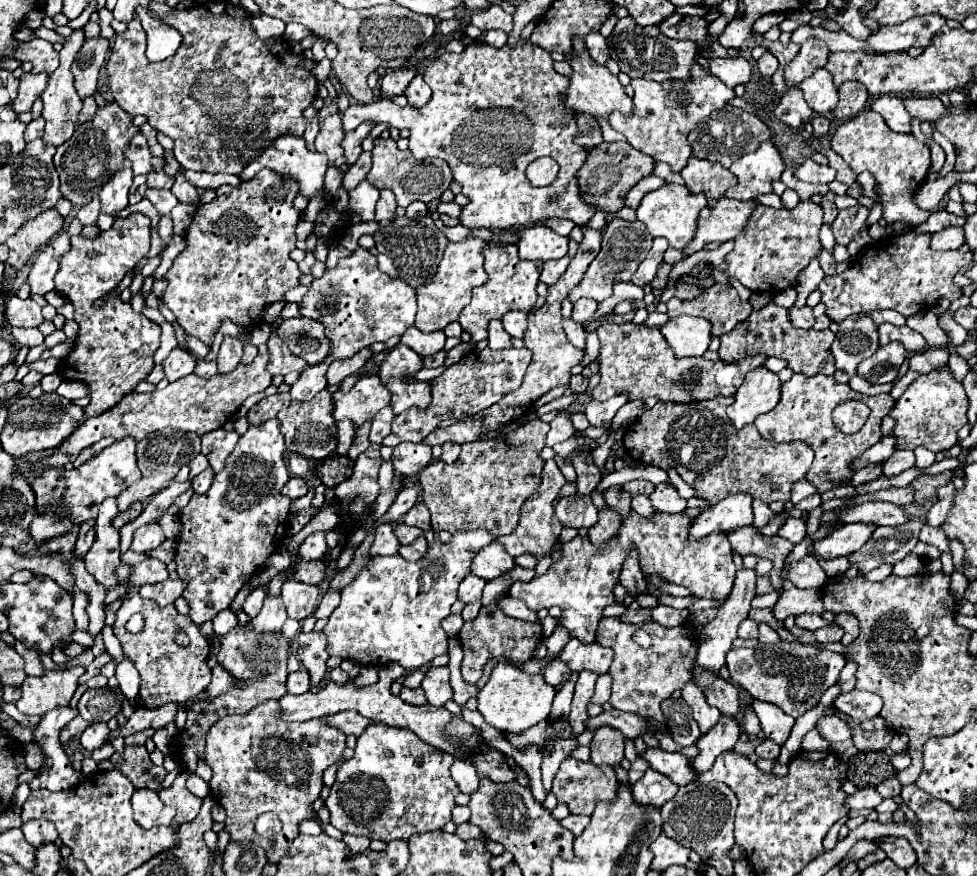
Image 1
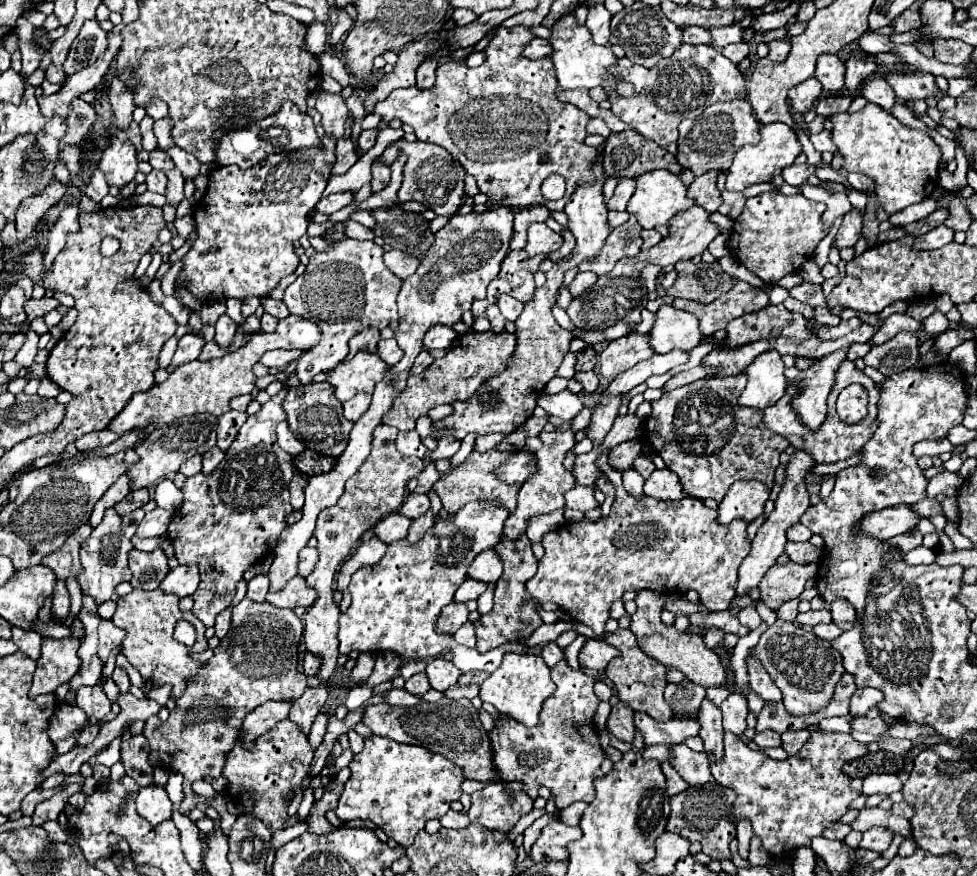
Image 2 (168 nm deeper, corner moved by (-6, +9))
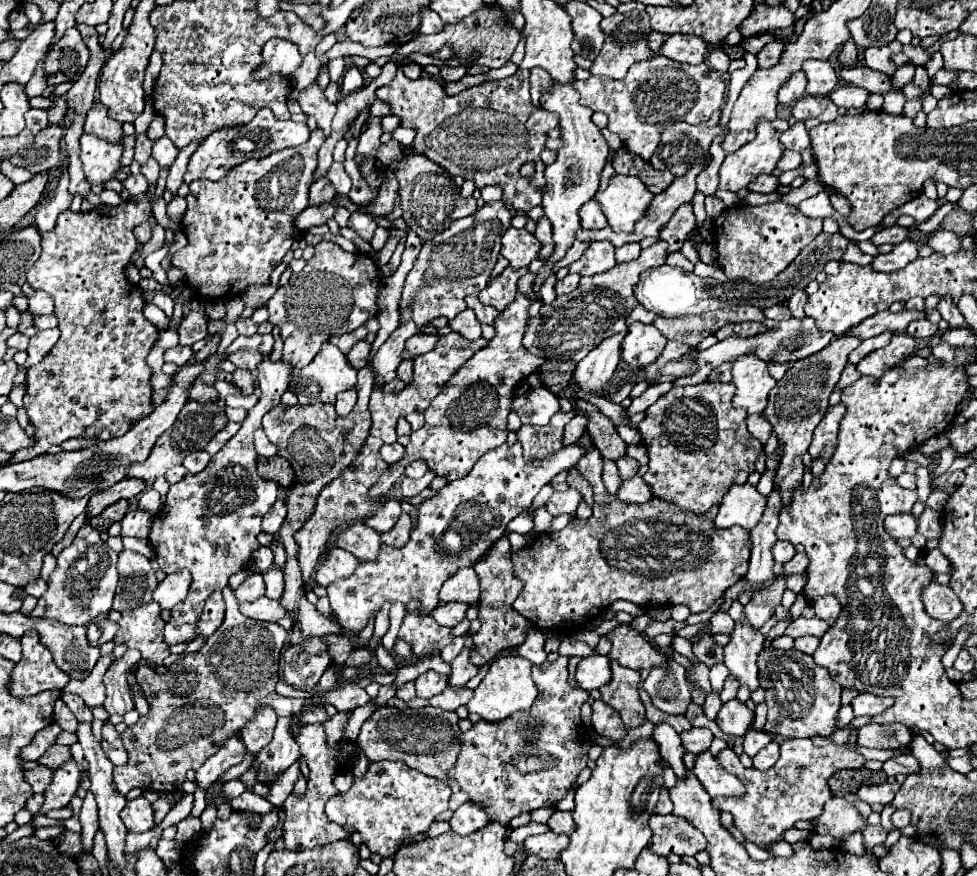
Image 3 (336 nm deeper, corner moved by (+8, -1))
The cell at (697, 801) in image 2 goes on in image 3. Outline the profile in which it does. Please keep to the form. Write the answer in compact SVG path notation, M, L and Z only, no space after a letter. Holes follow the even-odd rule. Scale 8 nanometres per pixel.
M667 814L667 816L651 816L649 826L653 832L653 838L649 840L647 848L653 854L669 856L669 854L697 854L705 850L707 840L705 836L693 828L687 820L681 820L679 816Z

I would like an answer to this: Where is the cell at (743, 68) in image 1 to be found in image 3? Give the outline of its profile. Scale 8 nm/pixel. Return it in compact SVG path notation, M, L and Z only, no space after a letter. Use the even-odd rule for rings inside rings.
M711 48L709 56L707 56L707 62L719 74L727 74L727 70L729 70L729 56L721 48Z

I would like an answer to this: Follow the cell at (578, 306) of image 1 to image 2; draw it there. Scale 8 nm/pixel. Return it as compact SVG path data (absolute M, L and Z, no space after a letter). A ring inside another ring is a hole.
M579 272L577 278L575 278L575 280L571 282L571 286L569 286L569 292L573 294L573 298L579 298L579 296L583 296L595 282L597 282L597 276L595 276L593 272Z

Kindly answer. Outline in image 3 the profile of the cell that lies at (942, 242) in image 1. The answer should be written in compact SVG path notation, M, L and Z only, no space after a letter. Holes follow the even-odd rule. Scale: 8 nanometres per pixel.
M905 240L897 246L893 246L893 250L889 254L879 254L873 258L871 268L877 272L895 272L905 268L909 262L917 260L919 252L917 252L917 244L913 240Z

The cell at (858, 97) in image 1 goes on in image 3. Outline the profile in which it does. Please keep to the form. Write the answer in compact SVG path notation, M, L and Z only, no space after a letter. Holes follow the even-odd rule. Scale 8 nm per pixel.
M853 40L843 44L843 48L839 52L839 64L841 66L855 66L857 64L857 46L853 44Z

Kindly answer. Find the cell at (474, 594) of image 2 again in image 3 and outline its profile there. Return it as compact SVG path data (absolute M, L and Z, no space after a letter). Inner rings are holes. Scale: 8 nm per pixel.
M449 602L449 604L443 604L443 606L437 606L435 612L431 614L435 618L437 624L445 626L445 628L453 628L457 626L463 618L465 618L465 612L467 612L467 604L461 604L461 602Z

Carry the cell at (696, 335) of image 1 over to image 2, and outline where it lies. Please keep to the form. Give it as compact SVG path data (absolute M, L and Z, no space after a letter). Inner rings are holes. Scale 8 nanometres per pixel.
M661 306L657 310L657 322L651 330L651 346L657 354L671 350L693 350L705 336L699 330L699 318L691 312L675 310L673 306Z

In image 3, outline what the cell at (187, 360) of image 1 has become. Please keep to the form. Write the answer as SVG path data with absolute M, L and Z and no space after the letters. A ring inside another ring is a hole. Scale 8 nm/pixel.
M175 346L165 352L165 362L173 362L177 366L183 366L191 356L193 356L191 346Z

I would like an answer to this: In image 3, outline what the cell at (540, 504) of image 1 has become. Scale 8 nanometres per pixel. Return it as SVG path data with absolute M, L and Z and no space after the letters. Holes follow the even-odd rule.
M559 410L547 426L533 428L533 425L522 425L521 428L517 430L517 438L519 438L519 442L523 444L525 458L535 460L535 458L543 458L543 456L549 456L549 454L561 450L565 424L567 424L575 414L577 414L575 410L571 410L571 412L561 412L561 410Z

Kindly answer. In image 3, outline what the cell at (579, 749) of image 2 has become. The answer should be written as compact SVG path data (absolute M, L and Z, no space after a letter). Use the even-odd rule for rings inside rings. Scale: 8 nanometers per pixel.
M559 656L555 662L543 662L539 666L533 666L533 682L539 694L529 712L517 712L509 716L509 720L501 720L497 724L479 720L469 732L461 734L461 750L455 766L449 770L449 778L453 778L461 786L461 790L469 794L471 802L481 804L487 810L489 822L499 822L507 826L509 820L517 814L533 812L541 806L553 808L569 792L579 772L587 766L591 738L585 726L581 724L579 710L587 702L589 692L569 684L567 660L567 656Z

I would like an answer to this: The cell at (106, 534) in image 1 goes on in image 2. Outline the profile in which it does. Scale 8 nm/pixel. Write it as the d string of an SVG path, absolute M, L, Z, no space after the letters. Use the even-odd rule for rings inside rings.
M107 508L103 522L91 532L91 536L81 546L81 564L83 564L85 572L77 580L79 580L81 590L91 594L97 600L97 604L109 600L119 582L131 580L131 570L127 564L127 552L133 548L133 544L131 544L131 540L121 536L121 530L123 530L121 528L121 516L117 514L115 508Z

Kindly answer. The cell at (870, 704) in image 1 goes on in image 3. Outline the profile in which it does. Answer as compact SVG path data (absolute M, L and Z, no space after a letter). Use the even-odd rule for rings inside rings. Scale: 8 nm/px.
M859 694L851 706L855 710L855 716L877 716L885 712L893 704L893 698L881 698L875 694Z

